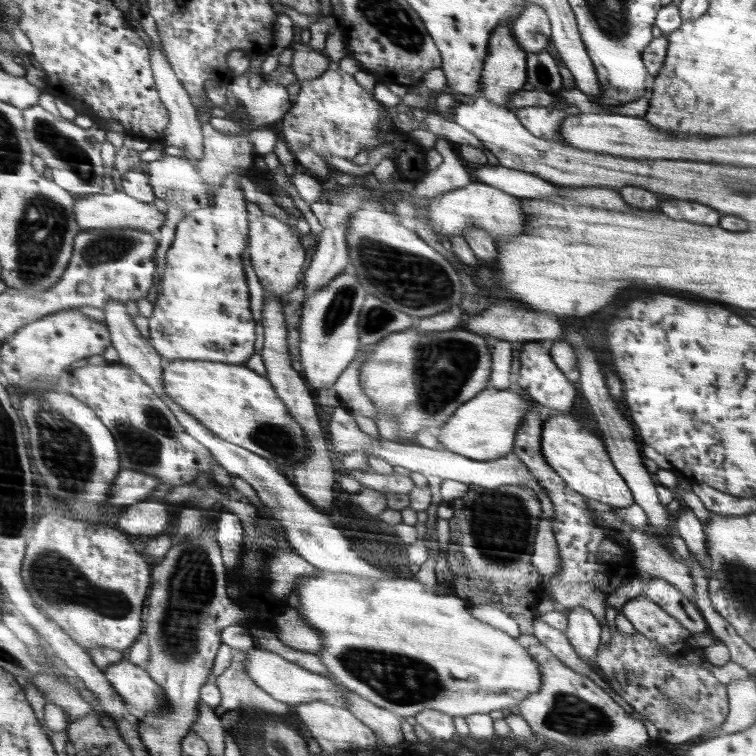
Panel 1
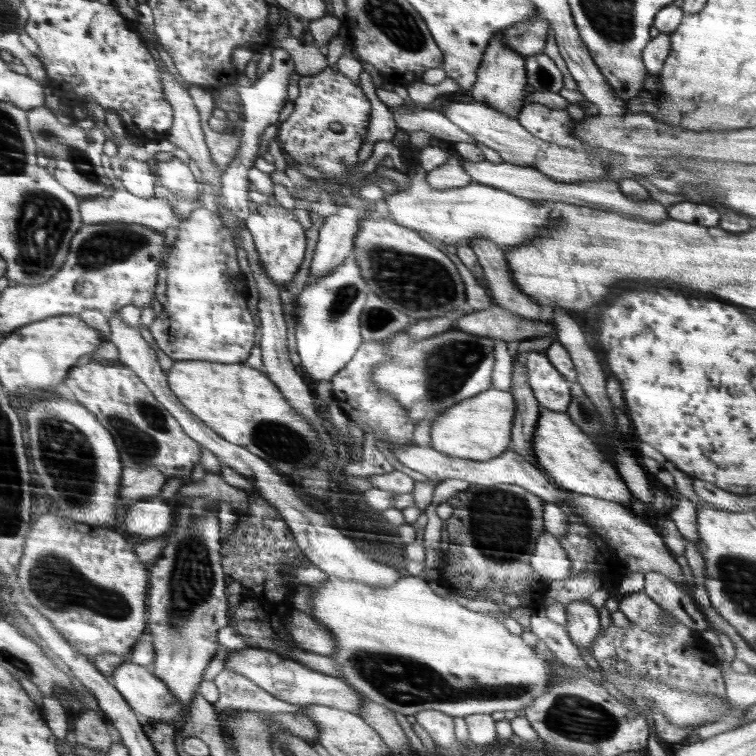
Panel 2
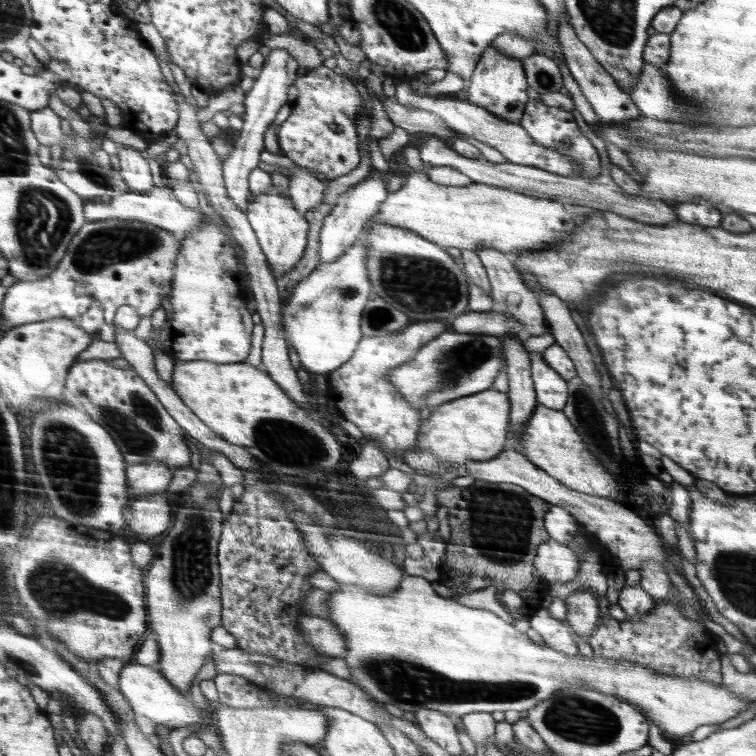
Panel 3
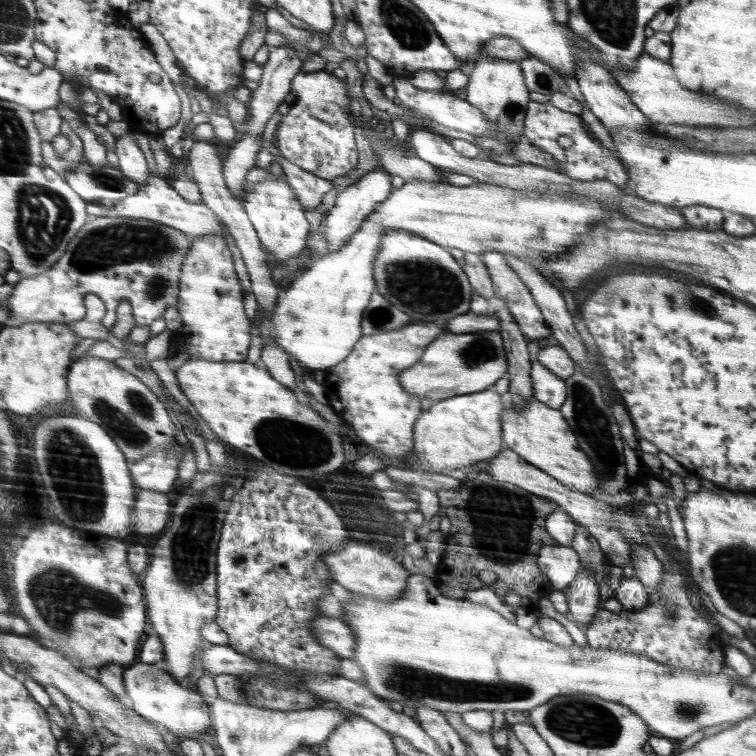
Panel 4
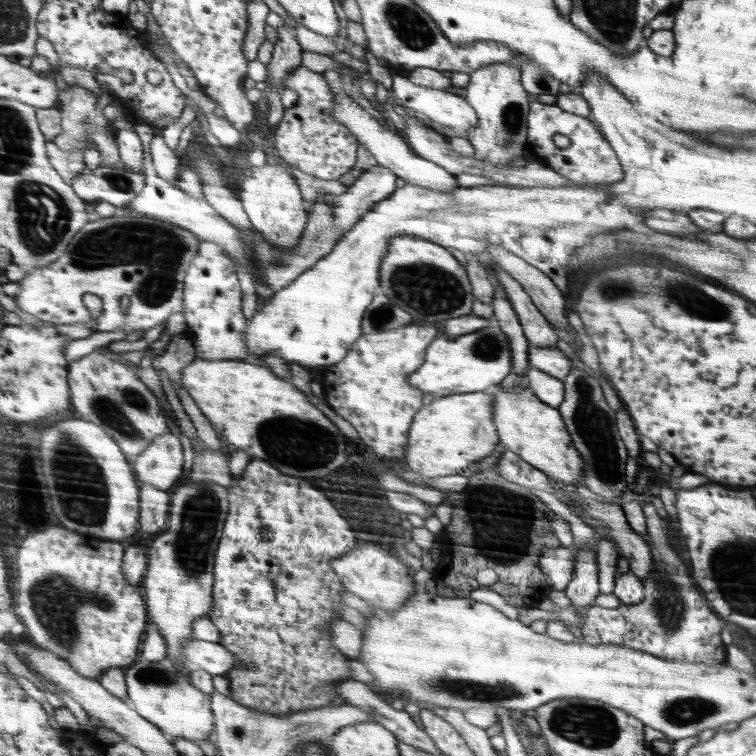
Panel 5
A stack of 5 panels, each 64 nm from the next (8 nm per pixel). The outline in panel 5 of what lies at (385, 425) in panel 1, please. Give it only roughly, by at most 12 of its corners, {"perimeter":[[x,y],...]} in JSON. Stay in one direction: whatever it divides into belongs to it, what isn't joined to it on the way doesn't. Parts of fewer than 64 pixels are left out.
{"perimeter":[[441,336],[411,384],[437,398],[489,392],[511,374],[511,340]]}

